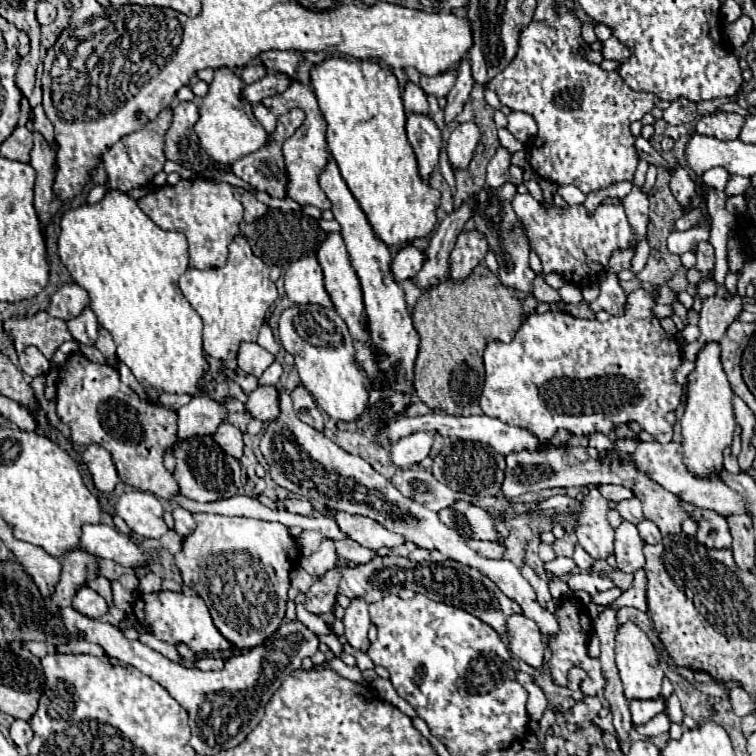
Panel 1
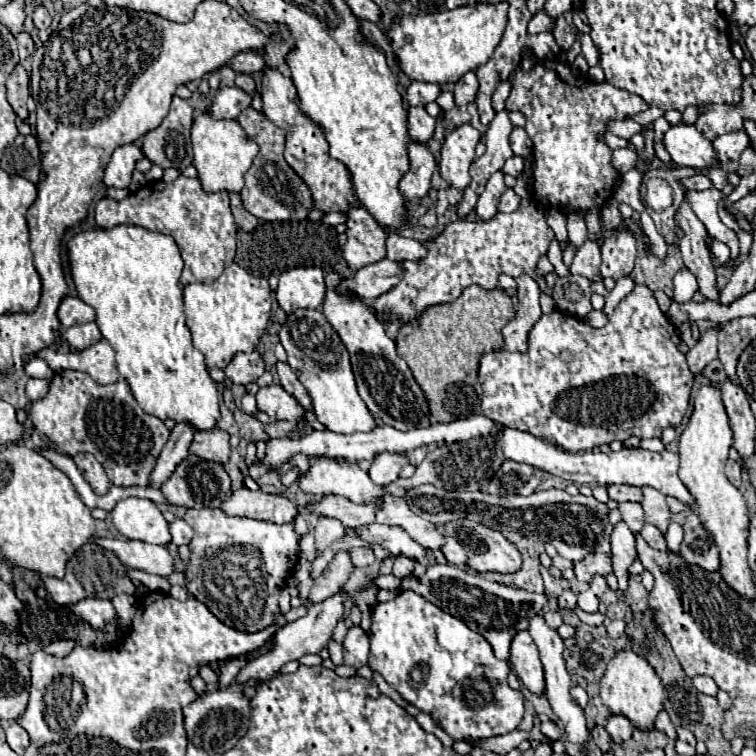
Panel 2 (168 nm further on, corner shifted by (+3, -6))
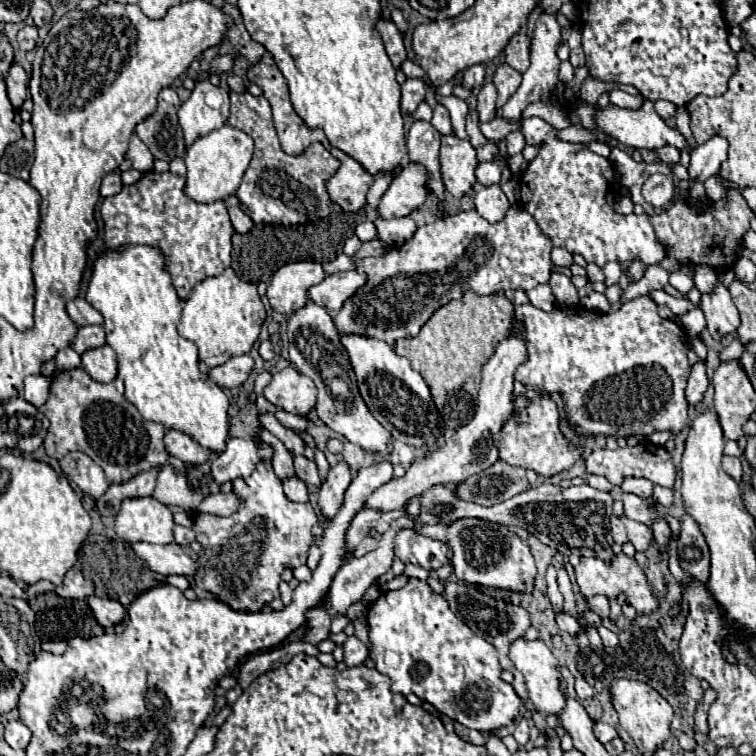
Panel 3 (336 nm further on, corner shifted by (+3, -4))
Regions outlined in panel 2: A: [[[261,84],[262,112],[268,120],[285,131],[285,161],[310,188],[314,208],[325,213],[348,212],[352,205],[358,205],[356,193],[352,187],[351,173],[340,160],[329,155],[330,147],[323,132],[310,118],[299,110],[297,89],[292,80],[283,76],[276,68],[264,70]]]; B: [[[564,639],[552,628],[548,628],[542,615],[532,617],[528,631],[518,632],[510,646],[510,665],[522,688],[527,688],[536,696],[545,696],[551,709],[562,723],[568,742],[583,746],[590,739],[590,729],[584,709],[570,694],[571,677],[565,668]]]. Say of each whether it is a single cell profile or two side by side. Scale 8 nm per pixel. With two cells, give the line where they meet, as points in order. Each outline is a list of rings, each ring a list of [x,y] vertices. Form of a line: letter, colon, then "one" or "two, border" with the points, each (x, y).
A: one
B: two, border (528, 631), (538, 650), (543, 668), (544, 695)

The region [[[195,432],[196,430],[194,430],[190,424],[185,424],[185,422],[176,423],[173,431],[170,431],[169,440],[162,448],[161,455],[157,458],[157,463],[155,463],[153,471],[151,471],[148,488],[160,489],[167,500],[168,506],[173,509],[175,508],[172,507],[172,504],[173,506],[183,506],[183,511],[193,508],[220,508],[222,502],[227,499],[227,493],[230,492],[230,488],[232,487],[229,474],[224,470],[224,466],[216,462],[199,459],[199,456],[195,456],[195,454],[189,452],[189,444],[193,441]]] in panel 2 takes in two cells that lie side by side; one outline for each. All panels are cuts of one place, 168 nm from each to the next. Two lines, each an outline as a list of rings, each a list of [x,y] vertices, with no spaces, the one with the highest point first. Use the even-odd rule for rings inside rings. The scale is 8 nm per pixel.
[[[176,423],[173,431],[170,431],[169,440],[162,448],[161,455],[157,458],[153,471],[151,471],[148,488],[161,489],[177,465],[190,455],[189,444],[193,441],[195,432],[196,430],[190,424]]]
[[[190,453],[185,459],[177,465],[174,472],[171,473],[171,476],[163,483],[161,486],[161,493],[165,496],[168,506],[175,509],[173,506],[183,506],[182,510],[186,509],[200,509],[200,508],[211,508],[216,509],[220,508],[222,502],[227,499],[227,493],[230,492],[230,488],[232,487],[231,480],[229,474],[224,470],[221,464],[217,464],[216,462],[209,462],[207,460],[199,459],[199,456],[195,456],[195,454]]]

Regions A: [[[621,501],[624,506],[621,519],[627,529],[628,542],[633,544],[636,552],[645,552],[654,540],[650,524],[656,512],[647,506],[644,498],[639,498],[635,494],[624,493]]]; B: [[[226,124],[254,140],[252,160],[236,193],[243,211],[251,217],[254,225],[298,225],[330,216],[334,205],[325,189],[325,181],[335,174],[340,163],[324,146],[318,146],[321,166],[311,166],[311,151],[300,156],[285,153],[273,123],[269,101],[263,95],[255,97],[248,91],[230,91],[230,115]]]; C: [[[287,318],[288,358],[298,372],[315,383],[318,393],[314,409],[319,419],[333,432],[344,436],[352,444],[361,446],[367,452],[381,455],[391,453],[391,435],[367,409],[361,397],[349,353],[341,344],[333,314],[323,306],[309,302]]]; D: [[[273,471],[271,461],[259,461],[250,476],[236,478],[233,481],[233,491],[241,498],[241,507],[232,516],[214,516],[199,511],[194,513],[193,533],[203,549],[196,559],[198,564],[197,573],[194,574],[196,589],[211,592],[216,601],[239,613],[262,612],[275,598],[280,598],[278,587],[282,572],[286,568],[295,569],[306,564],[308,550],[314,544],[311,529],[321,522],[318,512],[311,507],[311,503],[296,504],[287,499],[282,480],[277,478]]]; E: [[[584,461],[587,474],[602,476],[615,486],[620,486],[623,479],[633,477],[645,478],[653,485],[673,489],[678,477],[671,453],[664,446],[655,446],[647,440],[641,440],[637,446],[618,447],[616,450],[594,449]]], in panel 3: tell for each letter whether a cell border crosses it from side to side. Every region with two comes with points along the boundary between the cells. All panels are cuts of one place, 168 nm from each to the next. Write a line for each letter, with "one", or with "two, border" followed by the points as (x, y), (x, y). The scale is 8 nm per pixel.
A: two, border (623, 515), (636, 521), (649, 526)
B: one
C: one
D: one
E: one

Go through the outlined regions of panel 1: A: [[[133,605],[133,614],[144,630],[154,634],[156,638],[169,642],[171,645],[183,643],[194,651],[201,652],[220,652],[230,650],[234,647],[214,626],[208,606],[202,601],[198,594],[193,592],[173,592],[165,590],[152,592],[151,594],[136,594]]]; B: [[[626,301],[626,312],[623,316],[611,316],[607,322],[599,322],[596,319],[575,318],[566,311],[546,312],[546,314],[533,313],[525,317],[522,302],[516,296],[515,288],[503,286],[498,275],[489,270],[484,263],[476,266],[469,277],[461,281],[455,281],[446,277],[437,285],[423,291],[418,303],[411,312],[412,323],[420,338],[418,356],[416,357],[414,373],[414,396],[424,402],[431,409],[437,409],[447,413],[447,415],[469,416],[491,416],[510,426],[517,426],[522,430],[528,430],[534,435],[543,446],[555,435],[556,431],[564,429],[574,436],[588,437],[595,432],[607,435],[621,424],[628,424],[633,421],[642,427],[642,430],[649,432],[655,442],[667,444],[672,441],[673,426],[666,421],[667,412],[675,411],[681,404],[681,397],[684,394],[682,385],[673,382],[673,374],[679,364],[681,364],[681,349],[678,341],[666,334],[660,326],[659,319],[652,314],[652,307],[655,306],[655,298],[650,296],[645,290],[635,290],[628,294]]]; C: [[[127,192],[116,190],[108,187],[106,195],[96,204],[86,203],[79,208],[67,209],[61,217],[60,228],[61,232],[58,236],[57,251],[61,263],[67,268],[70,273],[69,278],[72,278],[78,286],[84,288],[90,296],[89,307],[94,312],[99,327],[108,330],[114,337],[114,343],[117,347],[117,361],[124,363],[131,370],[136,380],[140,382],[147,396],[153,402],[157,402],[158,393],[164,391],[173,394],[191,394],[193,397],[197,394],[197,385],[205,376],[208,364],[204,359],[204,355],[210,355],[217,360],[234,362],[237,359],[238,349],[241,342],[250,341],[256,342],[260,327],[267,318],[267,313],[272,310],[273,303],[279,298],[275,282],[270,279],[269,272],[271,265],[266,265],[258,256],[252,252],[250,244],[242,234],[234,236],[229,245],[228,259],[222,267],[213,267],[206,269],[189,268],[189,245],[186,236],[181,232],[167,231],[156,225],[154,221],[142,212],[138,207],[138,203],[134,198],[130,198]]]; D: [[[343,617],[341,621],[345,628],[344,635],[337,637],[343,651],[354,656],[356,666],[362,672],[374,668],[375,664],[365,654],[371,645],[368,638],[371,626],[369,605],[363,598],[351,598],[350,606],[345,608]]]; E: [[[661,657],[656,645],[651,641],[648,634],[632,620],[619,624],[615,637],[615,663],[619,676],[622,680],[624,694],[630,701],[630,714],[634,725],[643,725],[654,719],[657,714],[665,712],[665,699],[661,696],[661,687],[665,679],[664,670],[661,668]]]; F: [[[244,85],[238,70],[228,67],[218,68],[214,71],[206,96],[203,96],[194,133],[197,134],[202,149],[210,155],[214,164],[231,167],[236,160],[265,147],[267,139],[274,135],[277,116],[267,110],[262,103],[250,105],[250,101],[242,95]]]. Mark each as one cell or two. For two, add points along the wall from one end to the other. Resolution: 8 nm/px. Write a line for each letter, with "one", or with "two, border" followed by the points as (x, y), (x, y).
A: one
B: two, border (525, 317), (510, 341), (492, 340), (484, 347), (484, 378), (478, 400), (483, 414)
C: two, border (188, 267), (178, 279), (178, 286), (183, 297), (201, 319), (202, 348), (205, 353)
D: two, border (344, 634), (348, 642), (364, 653)
E: two, border (660, 696), (647, 699), (634, 698), (631, 701)
F: two, border (253, 105), (252, 112), (255, 119), (270, 137)

